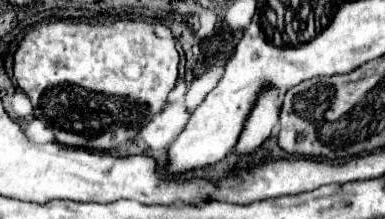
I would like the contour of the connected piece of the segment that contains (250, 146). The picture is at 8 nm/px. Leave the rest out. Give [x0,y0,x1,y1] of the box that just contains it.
[234,88,280,158]

